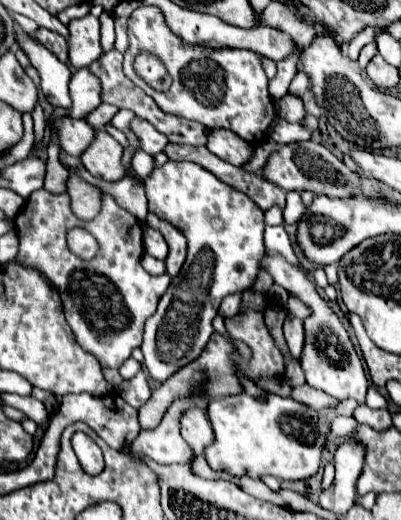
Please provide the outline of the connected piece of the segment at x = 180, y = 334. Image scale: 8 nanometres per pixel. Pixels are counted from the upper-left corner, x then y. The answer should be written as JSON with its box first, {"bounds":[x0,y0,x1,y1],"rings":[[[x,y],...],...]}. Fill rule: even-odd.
{"bounds":[141,161,265,383],"rings":[[[167,161],[163,167],[155,167],[143,185],[149,199],[149,211],[171,221],[189,241],[189,253],[181,273],[177,275],[175,281],[171,281],[171,287],[161,297],[157,313],[149,317],[145,323],[145,339],[141,345],[141,351],[145,355],[143,363],[147,373],[155,381],[163,383],[165,379],[169,379],[169,375],[173,375],[175,371],[179,371],[181,367],[185,367],[187,363],[191,363],[201,355],[213,333],[211,321],[217,315],[223,297],[253,287],[255,277],[259,273],[259,259],[265,253],[263,245],[265,223],[261,209],[247,195],[221,183],[215,175],[211,175],[209,171],[191,161]]]}

